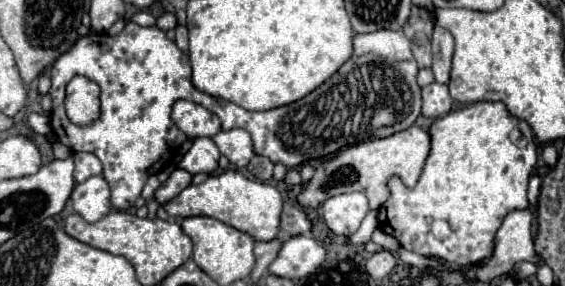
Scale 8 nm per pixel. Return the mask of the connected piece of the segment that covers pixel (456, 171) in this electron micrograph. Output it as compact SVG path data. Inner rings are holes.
M481 101L465 105L435 119L435 123L429 129L429 135L431 135L431 153L425 161L417 185L409 189L395 177L389 181L391 197L379 209L379 227L385 233L393 235L407 251L425 257L437 257L459 265L479 265L479 261L489 259L493 255L495 233L501 227L505 215L529 207L527 183L533 173L533 165L537 161L533 131L529 125L525 127L525 121L513 117L503 103ZM437 221L447 221L451 229L447 239L441 239L433 233L433 223Z

